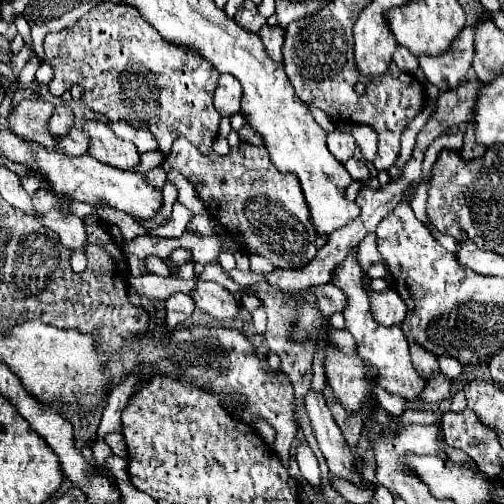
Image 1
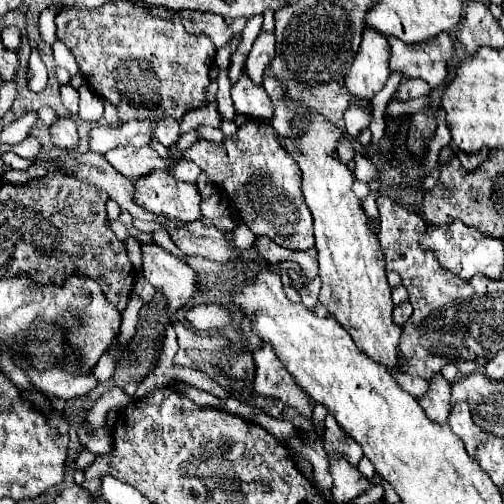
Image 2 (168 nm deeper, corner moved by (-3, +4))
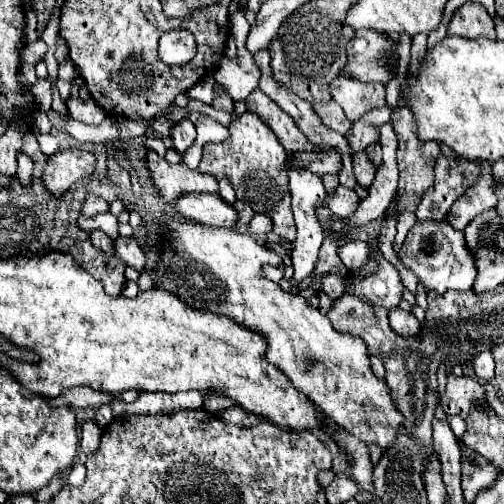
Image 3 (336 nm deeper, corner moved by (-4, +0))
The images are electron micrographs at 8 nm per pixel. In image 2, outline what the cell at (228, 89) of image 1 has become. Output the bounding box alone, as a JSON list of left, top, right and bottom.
[231,75,273,119]

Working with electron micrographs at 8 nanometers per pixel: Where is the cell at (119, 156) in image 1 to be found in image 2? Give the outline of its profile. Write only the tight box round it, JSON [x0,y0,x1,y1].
[105,147,173,181]

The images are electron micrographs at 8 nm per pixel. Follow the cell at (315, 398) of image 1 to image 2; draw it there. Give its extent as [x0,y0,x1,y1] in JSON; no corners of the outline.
[331,457,373,503]

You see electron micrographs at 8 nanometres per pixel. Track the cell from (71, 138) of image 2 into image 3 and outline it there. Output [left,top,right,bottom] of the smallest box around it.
[42,147,96,197]

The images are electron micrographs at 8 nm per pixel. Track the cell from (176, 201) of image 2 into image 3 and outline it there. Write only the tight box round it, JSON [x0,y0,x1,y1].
[174,193,236,227]

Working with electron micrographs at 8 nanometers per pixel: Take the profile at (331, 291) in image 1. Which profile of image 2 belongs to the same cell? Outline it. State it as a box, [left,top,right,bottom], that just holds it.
[299,277,321,309]

